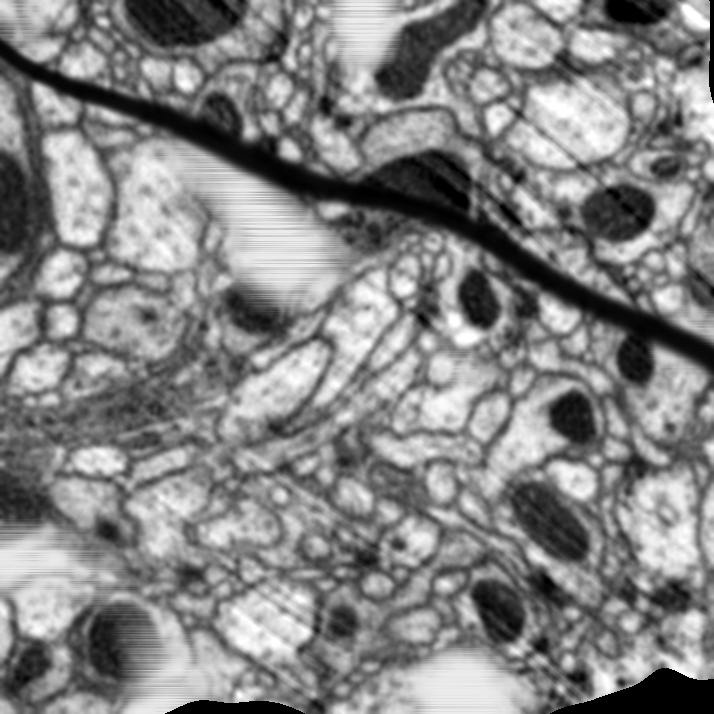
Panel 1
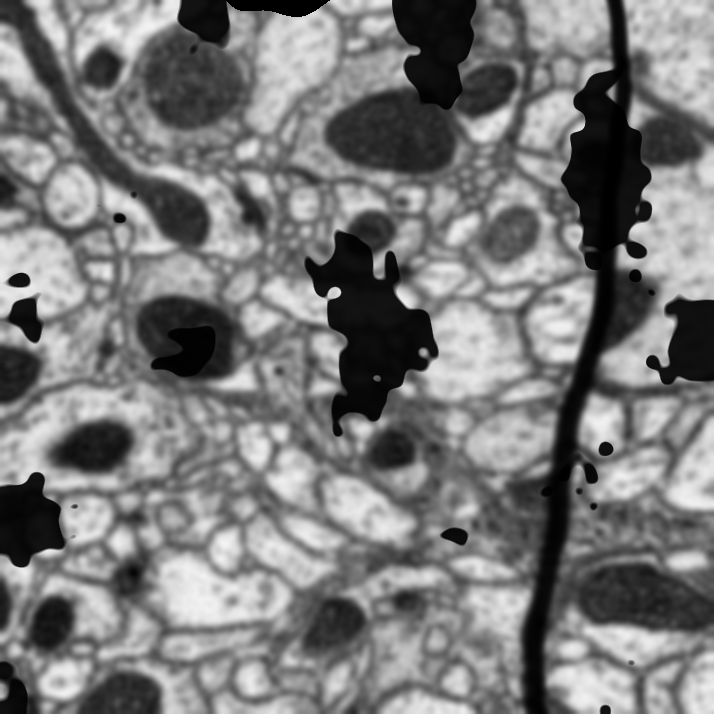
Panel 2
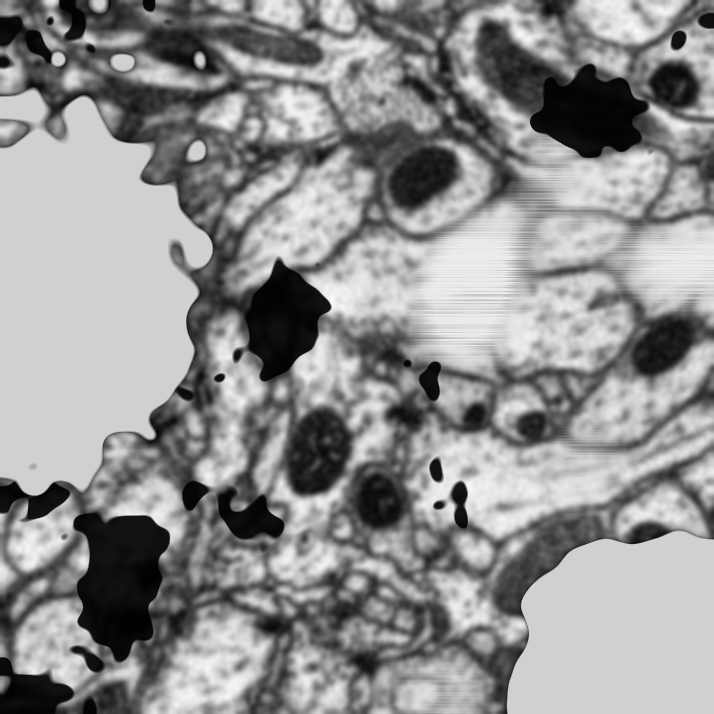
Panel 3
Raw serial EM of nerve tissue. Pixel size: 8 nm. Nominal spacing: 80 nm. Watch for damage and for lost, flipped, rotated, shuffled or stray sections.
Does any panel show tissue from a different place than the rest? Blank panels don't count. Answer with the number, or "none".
3

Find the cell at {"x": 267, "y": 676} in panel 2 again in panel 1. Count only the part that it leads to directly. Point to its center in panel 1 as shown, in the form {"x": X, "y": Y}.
{"x": 440, "y": 484}

